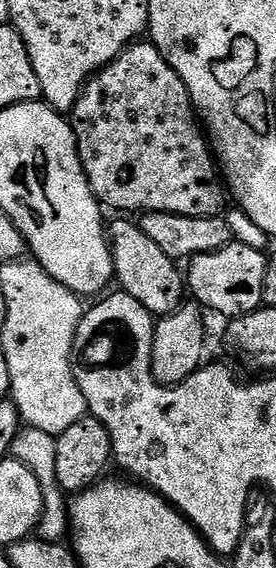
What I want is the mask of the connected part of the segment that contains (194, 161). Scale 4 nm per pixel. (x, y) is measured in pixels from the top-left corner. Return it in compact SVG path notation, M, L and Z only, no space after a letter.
M137 40L132 45L120 53L113 62L104 66L97 74L93 74L88 80L84 91L80 93L80 99L76 101L76 106L70 111L70 121L72 131L78 144L78 152L82 160L82 168L86 172L86 180L94 192L94 196L100 202L101 207L112 210L129 210L132 216L141 214L177 214L178 216L190 216L191 218L219 218L224 211L224 194L226 198L226 186L222 181L222 175L218 169L218 163L214 157L214 151L198 121L196 109L192 106L190 92L186 84L182 84L182 76L166 64L162 52L153 46L151 41Z

